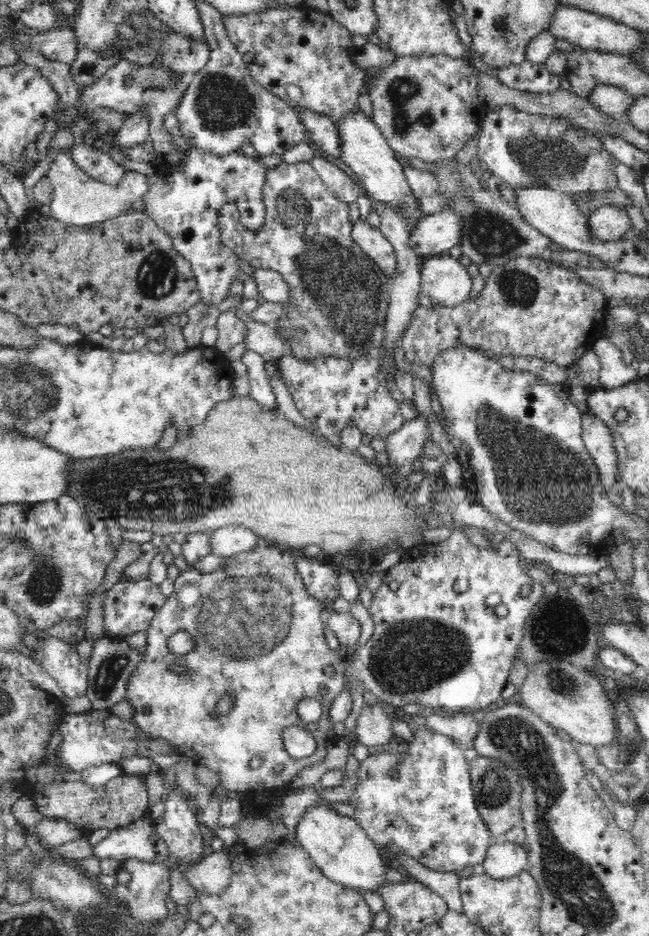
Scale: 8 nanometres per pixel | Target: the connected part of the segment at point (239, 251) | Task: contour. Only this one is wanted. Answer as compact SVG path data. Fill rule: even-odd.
M309 162L281 163L275 168L266 168L262 203L266 215L258 229L248 229L242 225L237 203L230 203L218 210L219 243L223 249L243 257L252 267L280 273L286 287L290 287L290 298L286 302L280 302L286 316L274 321L274 329L290 343L291 354L311 364L322 358L352 361L360 360L364 355L378 357L389 309L389 277L354 242L348 203L338 200L330 192Z

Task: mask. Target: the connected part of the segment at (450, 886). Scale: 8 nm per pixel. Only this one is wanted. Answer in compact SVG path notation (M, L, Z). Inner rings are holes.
M399 856L399 862L406 867L413 880L420 881L430 890L438 893L446 901L448 910L462 913L462 899L460 899L459 882L461 877L458 871L436 872L418 863L414 858Z

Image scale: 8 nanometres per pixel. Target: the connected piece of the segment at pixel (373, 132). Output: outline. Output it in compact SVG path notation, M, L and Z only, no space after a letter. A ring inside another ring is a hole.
M360 108L358 111L355 109L347 113L335 123L335 126L339 131L341 158L356 173L360 179L358 183L365 190L367 196L384 203L395 204L395 206L403 204L410 217L410 228L414 229L418 220L423 218L422 214L420 214L420 210L416 209L415 196L406 181L404 171L402 171L403 160L390 149L378 126Z

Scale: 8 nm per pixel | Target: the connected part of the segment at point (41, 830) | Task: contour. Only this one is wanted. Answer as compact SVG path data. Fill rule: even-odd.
M44 817L36 826L36 835L51 851L57 850L76 838L82 838L82 832L75 824L66 819Z

